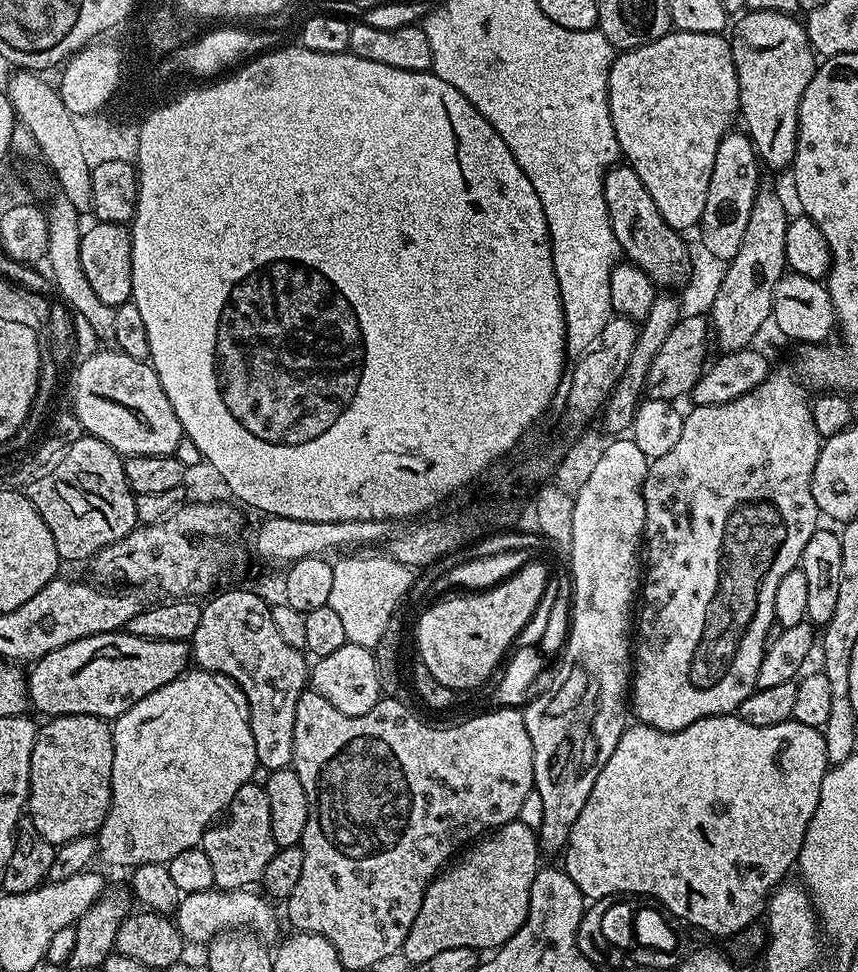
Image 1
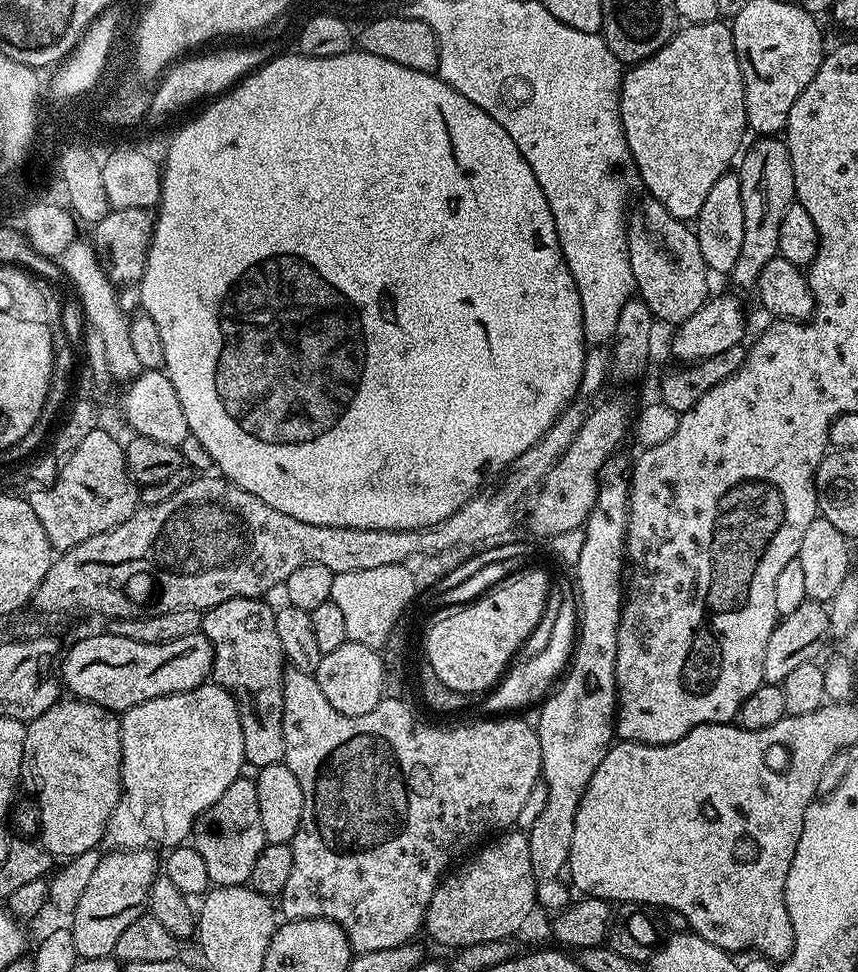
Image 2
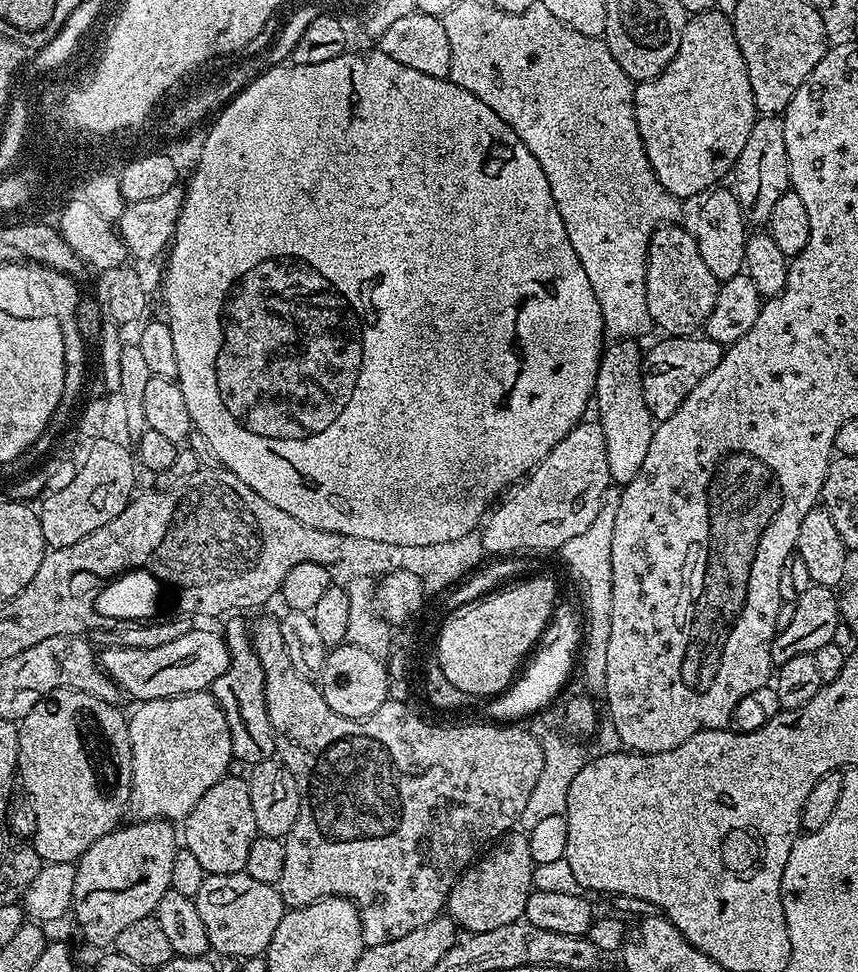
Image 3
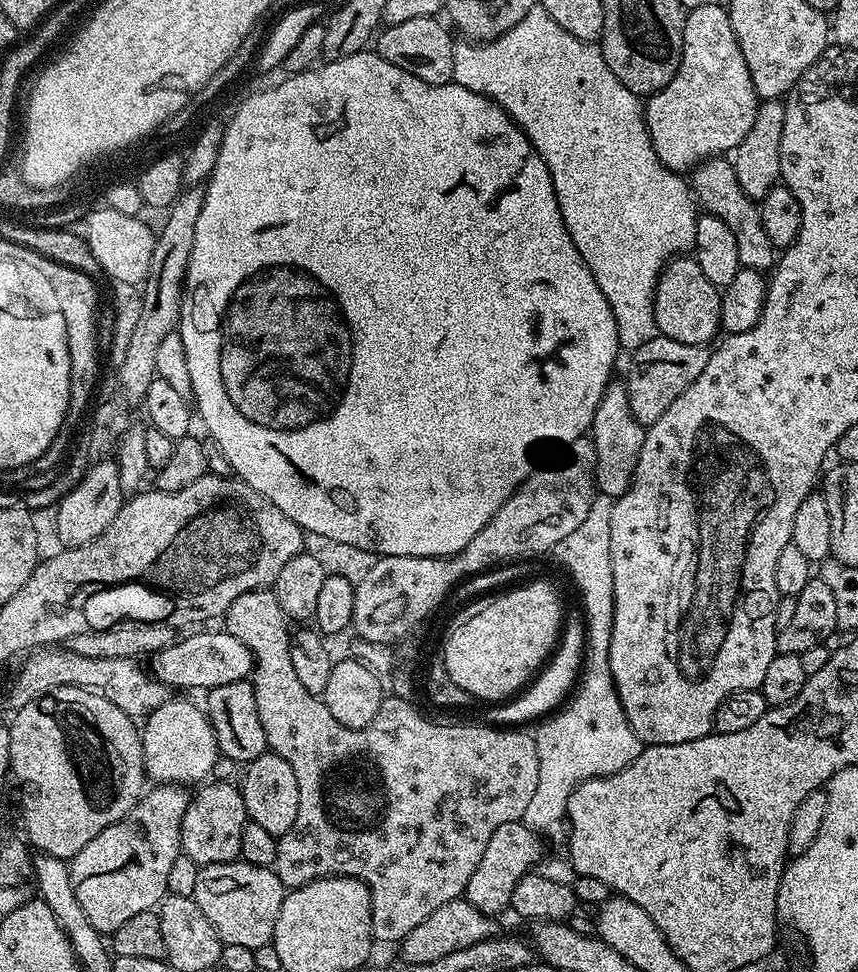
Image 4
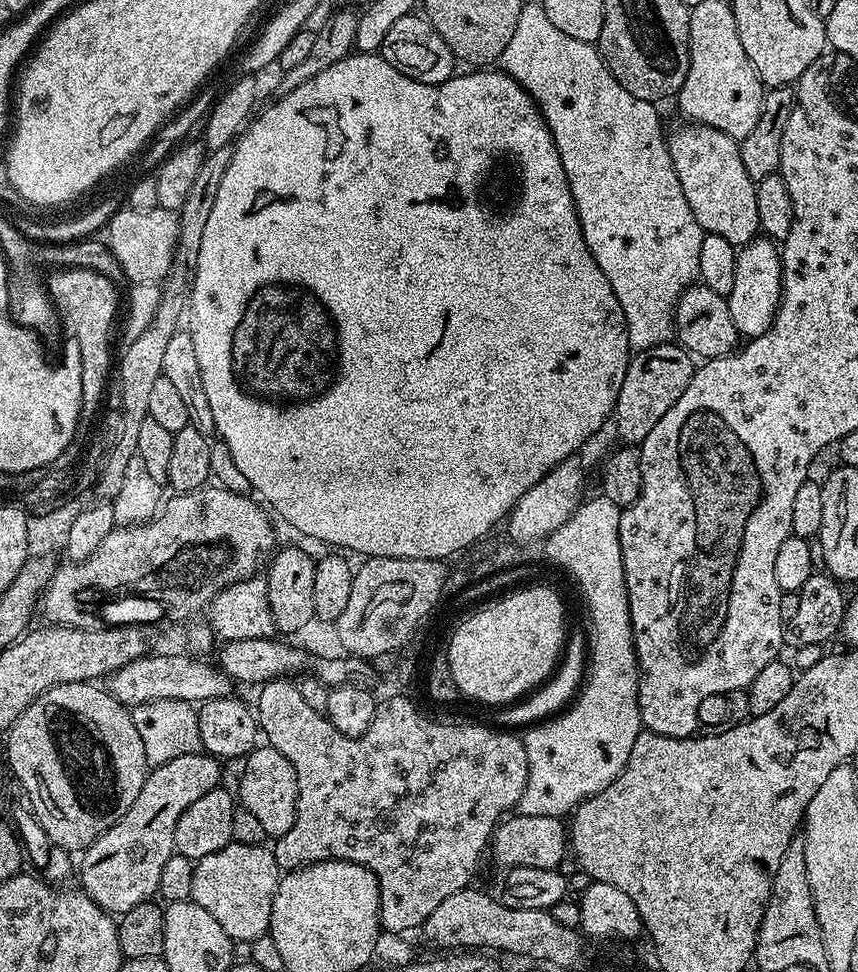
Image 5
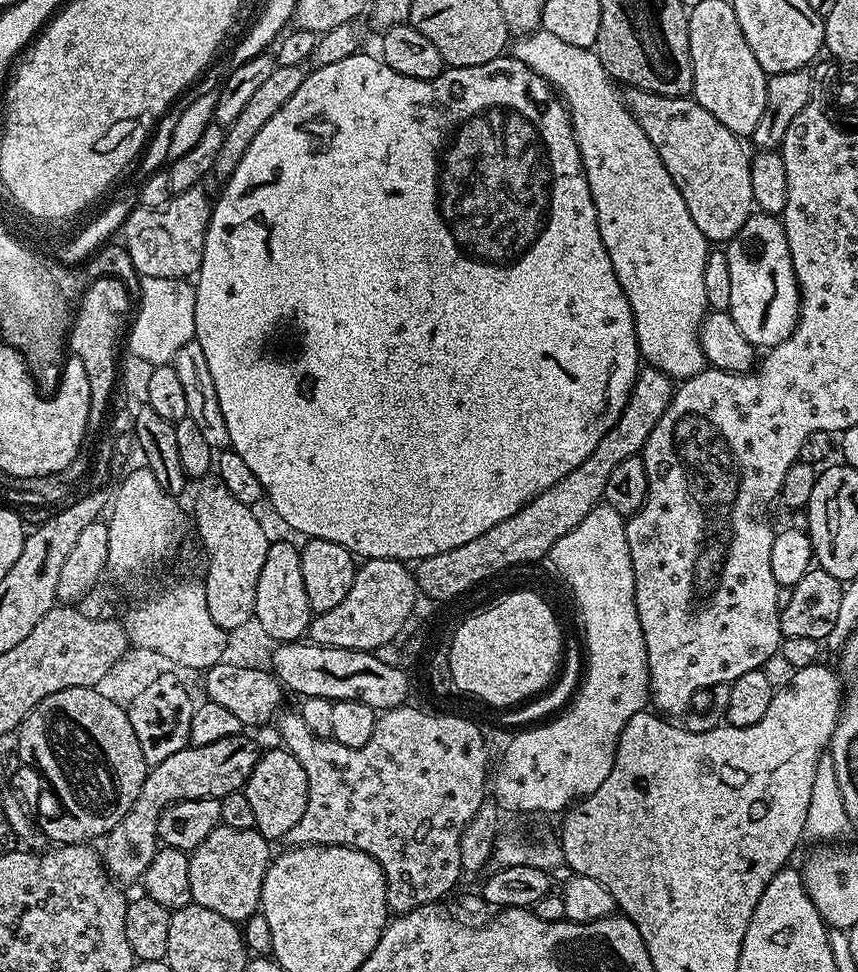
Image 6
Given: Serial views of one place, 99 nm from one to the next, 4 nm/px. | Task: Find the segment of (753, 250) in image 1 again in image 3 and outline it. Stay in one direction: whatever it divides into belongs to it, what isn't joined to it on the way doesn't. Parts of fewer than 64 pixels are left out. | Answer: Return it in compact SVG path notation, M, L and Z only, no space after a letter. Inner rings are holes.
M761 115L754 122L750 135L746 137L746 146L742 146L742 154L738 154L734 162L730 173L730 187L738 198L738 206L742 206L745 225L767 225L778 198L782 198L782 194L790 190L790 170L786 158L787 137L786 124L780 116Z

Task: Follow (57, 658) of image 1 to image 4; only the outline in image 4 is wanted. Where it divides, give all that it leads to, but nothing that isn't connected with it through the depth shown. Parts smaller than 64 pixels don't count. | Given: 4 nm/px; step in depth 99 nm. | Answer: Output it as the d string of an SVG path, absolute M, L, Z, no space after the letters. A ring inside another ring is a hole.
M196 630L193 636L177 639L176 643L166 646L160 652L151 653L150 671L156 677L158 682L162 682L169 690L176 688L201 688L207 690L209 688L217 688L218 686L226 686L226 682L238 682L239 680L247 680L252 675L254 667L252 663L252 651L246 646L242 646L242 642L238 642L238 638L234 638L234 634L223 630L217 632L204 632L208 630Z

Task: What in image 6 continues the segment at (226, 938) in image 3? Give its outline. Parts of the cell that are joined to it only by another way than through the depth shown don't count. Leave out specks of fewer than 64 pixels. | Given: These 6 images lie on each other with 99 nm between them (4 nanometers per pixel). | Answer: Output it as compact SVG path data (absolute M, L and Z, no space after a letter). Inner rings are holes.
M215 828L210 838L206 838L206 842L202 842L202 846L198 846L188 857L192 903L206 906L206 910L214 910L214 914L222 914L222 918L237 922L245 922L252 915L257 915L262 882L268 865L274 859L272 848L270 841L255 828Z

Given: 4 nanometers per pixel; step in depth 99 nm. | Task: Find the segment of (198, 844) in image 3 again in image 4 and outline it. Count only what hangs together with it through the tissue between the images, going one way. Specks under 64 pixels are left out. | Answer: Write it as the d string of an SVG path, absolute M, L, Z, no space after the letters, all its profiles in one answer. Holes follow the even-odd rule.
M205 783L199 789L201 792L189 799L188 809L180 823L180 851L201 866L237 859L242 846L242 830L250 823L239 787L235 783L212 783Z

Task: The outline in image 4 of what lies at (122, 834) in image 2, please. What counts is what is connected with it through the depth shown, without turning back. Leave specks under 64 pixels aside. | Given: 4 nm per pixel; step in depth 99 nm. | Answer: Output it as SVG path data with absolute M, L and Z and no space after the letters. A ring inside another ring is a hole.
M169 698L162 706L158 706L158 710L151 712L143 721L142 739L144 770L147 779L156 784L199 785L211 777L208 775L220 756L207 711L188 700Z

